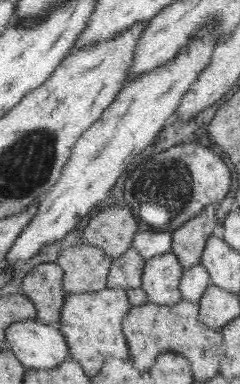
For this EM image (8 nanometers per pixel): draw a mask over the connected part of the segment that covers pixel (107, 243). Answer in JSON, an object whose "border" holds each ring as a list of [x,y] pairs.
{"border":[[[111,207],[91,218],[83,233],[86,243],[100,247],[114,259],[132,247],[133,237],[138,230],[131,209]]]}

